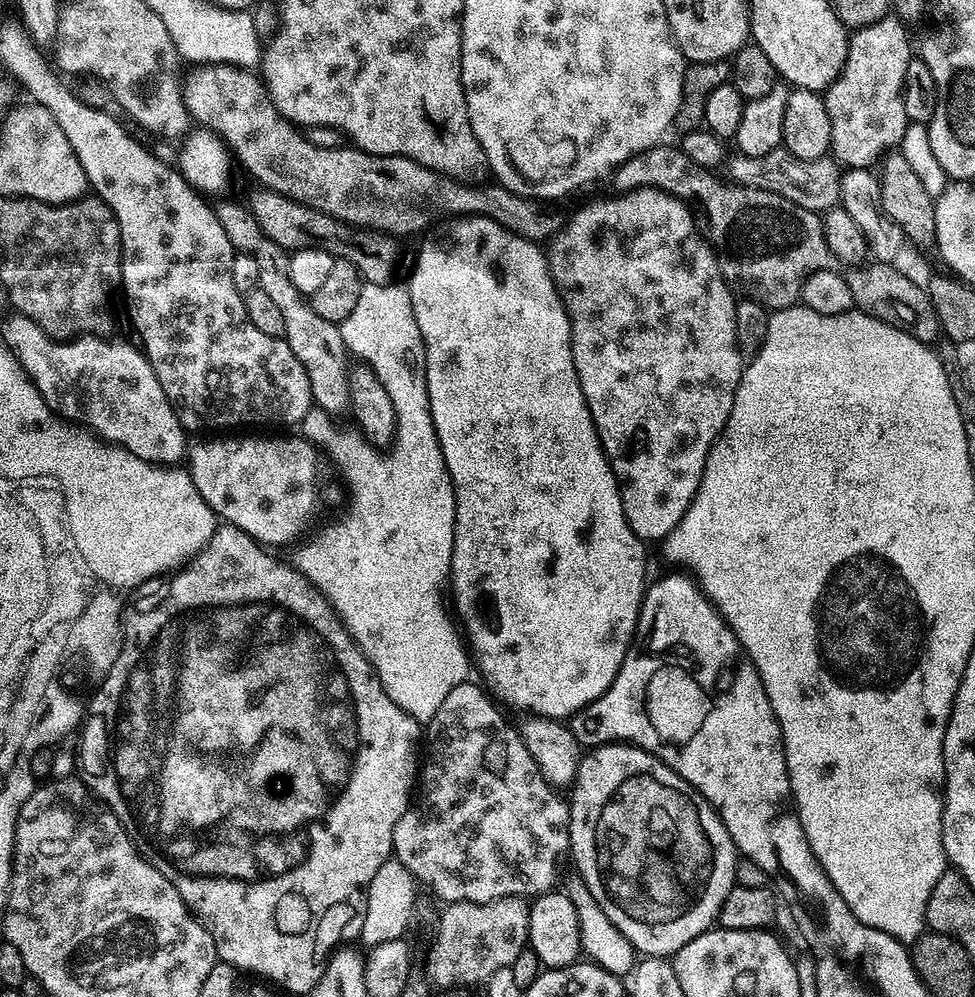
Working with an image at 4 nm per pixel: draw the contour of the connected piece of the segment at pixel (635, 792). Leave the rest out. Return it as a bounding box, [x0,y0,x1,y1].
[568,744,738,958]

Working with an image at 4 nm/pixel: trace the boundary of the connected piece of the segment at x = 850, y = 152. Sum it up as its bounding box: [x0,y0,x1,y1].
[823,14,914,169]

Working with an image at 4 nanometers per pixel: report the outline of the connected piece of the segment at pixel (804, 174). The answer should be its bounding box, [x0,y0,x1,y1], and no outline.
[730,146,843,214]

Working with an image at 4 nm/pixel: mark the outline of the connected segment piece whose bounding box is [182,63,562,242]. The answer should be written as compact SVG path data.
M197 63L192 68L193 72L183 77L182 91L184 94L184 104L188 107L188 115L201 128L208 128L211 132L216 133L225 144L228 145L233 157L257 180L260 186L270 191L277 192L280 195L288 196L291 200L296 200L298 203L304 204L306 207L316 208L319 211L324 211L328 215L335 216L338 220L343 220L345 223L355 226L357 229L376 229L380 232L389 232L393 234L401 234L400 232L412 232L420 224L420 196L424 200L429 200L432 204L437 204L444 212L452 212L448 214L457 214L459 216L485 216L494 222L498 222L506 230L510 230L514 234L518 234L527 240L535 240L537 242L547 241L549 238L556 235L562 226L561 217L556 217L555 207L550 206L547 200L538 200L534 196L523 196L517 192L512 192L505 188L499 182L488 182L483 186L474 184L463 184L452 179L451 176L442 176L440 173L430 170L426 166L422 166L418 162L414 162L405 156L375 156L369 152L362 152L355 146L345 146L335 148L334 150L322 150L318 146L314 146L314 142L310 142L307 135L297 125L280 113L274 106L274 102L268 93L268 87L264 85L263 79L255 71L249 70L247 67L240 67L232 64L211 64Z

